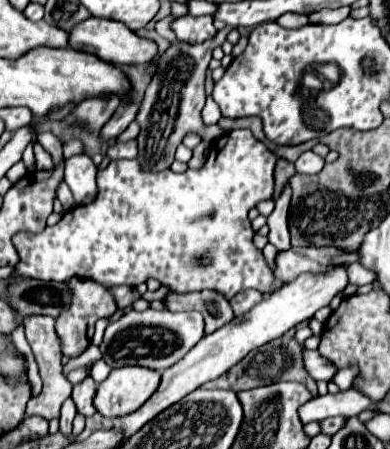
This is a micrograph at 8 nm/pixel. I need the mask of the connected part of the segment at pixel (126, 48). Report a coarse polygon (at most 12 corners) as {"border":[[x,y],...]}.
{"border":[[124,23],[74,25],[68,45],[106,63],[146,63],[158,51]]}

